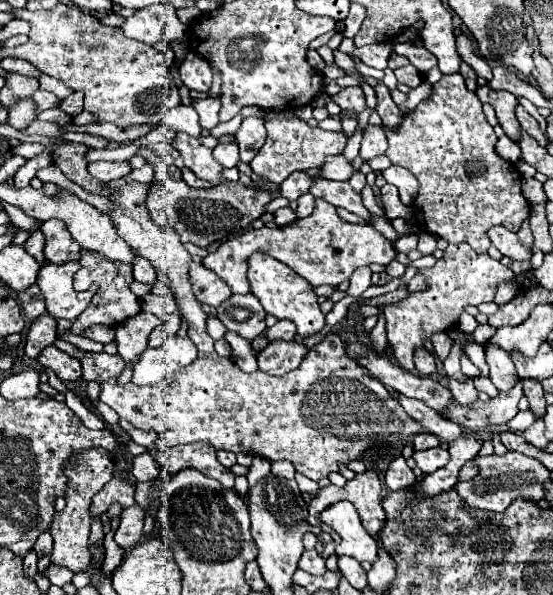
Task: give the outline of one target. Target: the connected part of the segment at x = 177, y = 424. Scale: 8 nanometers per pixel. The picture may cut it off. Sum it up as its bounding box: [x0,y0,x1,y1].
[52,142,422,482]

